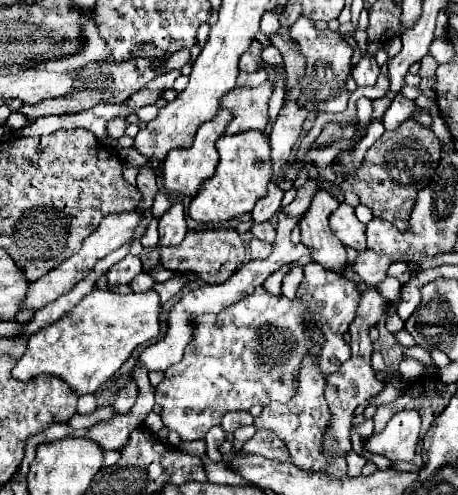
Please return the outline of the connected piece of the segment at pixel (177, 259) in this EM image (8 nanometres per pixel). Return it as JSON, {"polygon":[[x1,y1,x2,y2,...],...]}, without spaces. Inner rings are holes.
{"polygon":[[204,230,204,232,188,232,182,244,176,248,160,248,162,266,166,270,194,270,206,284,222,284,226,282,246,260,246,248,234,230]]}

